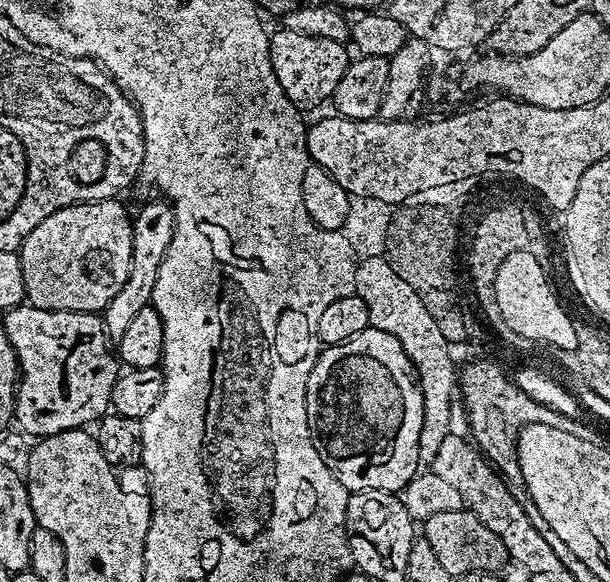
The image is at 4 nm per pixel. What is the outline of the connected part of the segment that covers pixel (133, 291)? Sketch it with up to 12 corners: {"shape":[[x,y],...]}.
{"shape":[[166,200],[134,215],[133,254],[121,292],[101,312],[108,339],[118,340],[153,284],[175,217]]}

